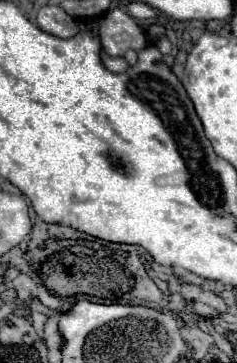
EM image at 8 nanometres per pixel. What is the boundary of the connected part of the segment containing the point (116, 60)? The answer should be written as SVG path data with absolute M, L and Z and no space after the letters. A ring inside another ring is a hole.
M101 53L101 59L103 59L103 65L113 73L123 73L129 67L123 57L109 57L107 53Z

